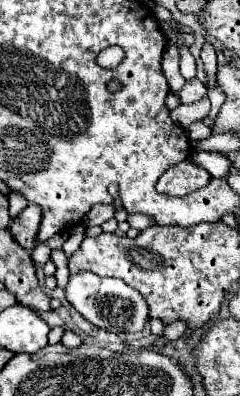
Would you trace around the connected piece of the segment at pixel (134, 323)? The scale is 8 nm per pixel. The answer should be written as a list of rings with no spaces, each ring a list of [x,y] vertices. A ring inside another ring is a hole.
[[[79,273],[79,275],[71,275],[69,283],[65,287],[65,295],[67,301],[95,327],[105,329],[105,331],[115,331],[115,333],[139,333],[143,331],[147,319],[149,319],[149,311],[147,305],[143,301],[143,297],[139,295],[139,291],[135,291],[133,287],[129,287],[123,279],[115,279],[115,277],[99,277],[93,273]]]

